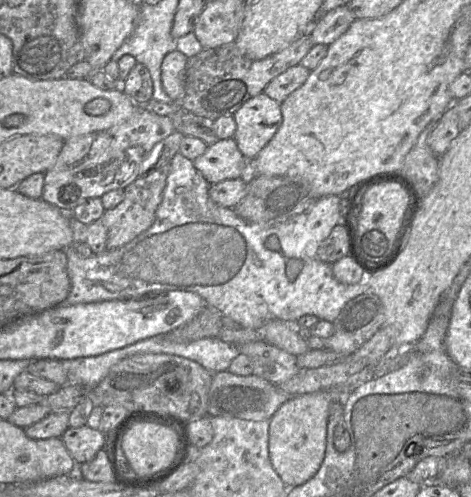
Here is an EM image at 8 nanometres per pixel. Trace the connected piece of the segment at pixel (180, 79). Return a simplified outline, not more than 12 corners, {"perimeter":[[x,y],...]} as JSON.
{"perimeter":[[174,49],[161,64],[164,91],[173,102],[185,94],[186,57]]}

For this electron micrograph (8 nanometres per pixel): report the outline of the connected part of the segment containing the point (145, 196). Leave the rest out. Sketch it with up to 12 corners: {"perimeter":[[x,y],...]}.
{"perimeter":[[168,163],[123,189],[105,211],[106,250],[150,228],[162,201]]}

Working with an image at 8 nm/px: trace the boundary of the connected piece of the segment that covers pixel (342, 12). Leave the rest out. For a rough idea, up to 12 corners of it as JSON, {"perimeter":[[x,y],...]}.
{"perimeter":[[347,5],[318,16],[308,34],[329,46],[347,31],[355,16]]}

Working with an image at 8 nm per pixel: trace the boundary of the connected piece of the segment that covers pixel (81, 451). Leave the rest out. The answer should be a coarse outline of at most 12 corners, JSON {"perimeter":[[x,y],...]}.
{"perimeter":[[88,425],[61,439],[77,465],[92,461],[106,435]]}

